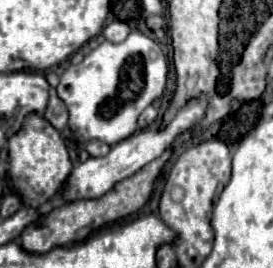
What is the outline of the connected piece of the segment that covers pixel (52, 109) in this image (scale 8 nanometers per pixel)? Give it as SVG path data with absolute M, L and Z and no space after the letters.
M51 91L51 95L49 95L49 103L47 103L47 109L45 109L43 117L45 117L57 131L63 131L63 129L67 127L67 109L63 107L63 101L55 95L55 91Z

